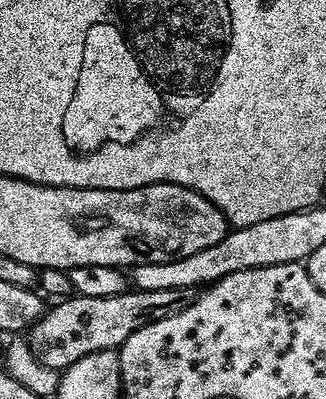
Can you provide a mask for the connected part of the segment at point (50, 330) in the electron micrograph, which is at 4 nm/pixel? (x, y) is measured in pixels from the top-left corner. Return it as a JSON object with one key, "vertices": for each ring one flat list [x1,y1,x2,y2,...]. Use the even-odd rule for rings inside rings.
{"vertices":[[188,289,181,290,128,290,113,294,109,298,89,298,72,295,60,299,44,311,43,317,32,324,26,333,28,346,31,347,39,363,49,368,62,370,68,368,77,358,93,354,97,350,118,350,125,338,149,322,157,322,169,314,179,312,189,303]]}

